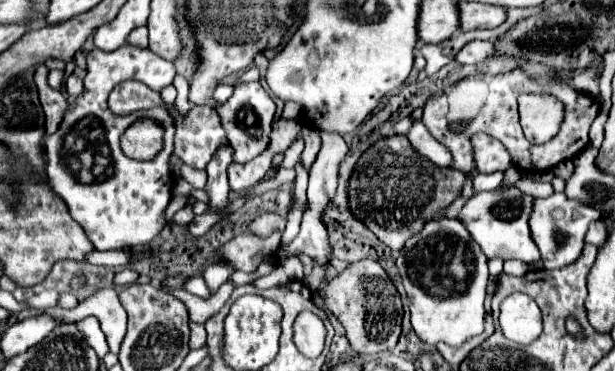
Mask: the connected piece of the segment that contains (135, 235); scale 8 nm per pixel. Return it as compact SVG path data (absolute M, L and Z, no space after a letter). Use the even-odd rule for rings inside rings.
M124 44L114 52L104 50L92 50L86 58L86 76L84 76L84 90L80 96L68 98L68 110L64 114L64 120L60 122L58 130L44 138L46 146L46 174L50 178L50 184L54 192L66 202L70 216L84 228L86 236L94 244L96 250L118 250L118 248L130 248L130 246L144 246L154 240L154 236L164 228L164 208L170 202L174 178L168 170L168 160L174 150L174 126L172 116L166 108L154 108L152 112L134 112L128 116L116 116L110 112L106 100L118 84L126 80L138 80L144 82L152 90L159 92L174 82L176 70L172 62L162 60L148 48L138 48ZM140 116L162 116L162 128L170 130L170 138L164 140L164 146L160 154L150 162L130 160L122 148L120 148L120 134L130 128Z

